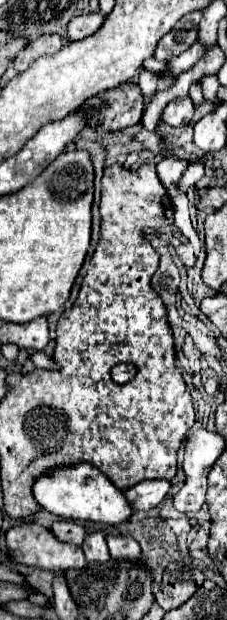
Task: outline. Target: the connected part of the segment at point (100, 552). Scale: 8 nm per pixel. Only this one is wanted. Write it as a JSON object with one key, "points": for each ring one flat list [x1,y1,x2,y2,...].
{"points":[[102,532,88,534,84,544,82,544,82,550,84,550,84,556,88,562,106,562,110,558,106,538]]}

